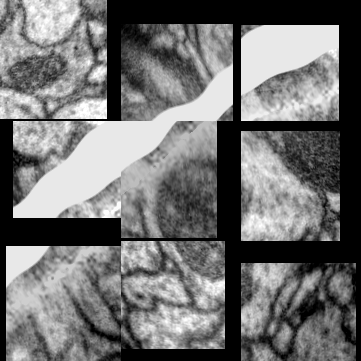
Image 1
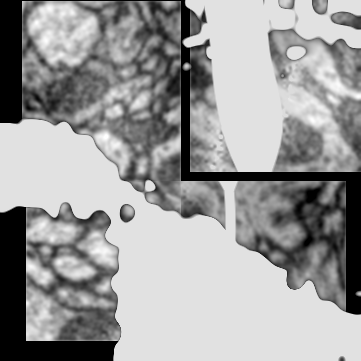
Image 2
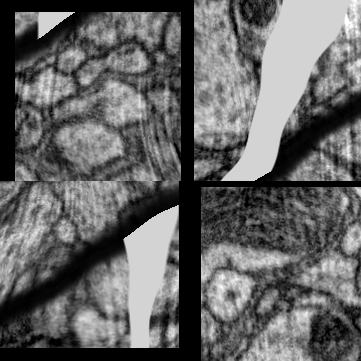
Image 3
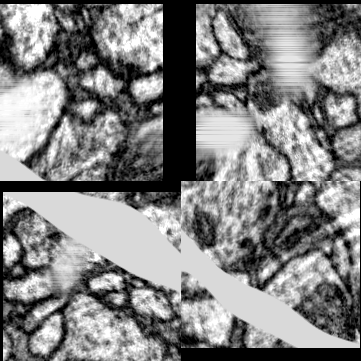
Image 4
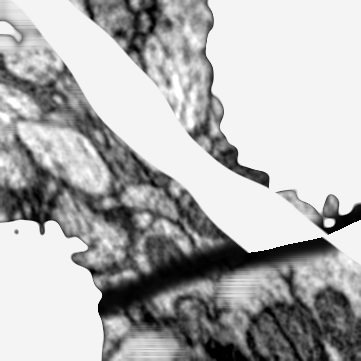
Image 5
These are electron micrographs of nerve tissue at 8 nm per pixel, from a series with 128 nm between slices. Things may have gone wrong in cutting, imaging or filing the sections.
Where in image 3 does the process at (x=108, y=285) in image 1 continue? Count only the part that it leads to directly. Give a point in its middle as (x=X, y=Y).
(x=117, y=103)

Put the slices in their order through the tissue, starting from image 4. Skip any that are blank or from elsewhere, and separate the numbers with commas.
4, 3, 5, 2, 1

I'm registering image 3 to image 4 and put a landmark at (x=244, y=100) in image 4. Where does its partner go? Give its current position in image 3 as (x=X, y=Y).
(x=346, y=330)

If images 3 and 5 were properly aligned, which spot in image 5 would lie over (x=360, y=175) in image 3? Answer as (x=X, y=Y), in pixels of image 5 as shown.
(x=25, y=204)

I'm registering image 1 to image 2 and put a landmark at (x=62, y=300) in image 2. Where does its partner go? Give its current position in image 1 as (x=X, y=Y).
(x=95, y=328)

